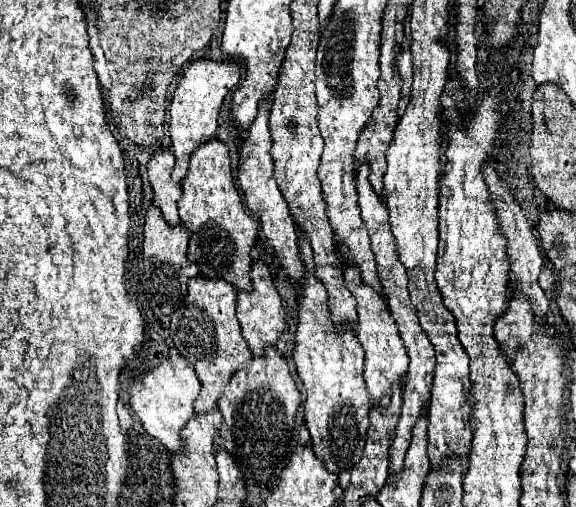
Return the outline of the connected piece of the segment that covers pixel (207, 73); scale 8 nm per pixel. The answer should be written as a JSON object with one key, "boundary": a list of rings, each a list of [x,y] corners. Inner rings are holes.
{"boundary":[[[195,59],[187,65],[183,71],[177,89],[173,93],[171,105],[169,105],[169,133],[171,133],[171,151],[175,153],[175,167],[173,167],[173,181],[181,181],[189,167],[189,157],[195,147],[205,143],[207,139],[215,137],[217,131],[217,119],[221,105],[229,91],[239,83],[239,63],[221,63],[215,59]]]}

